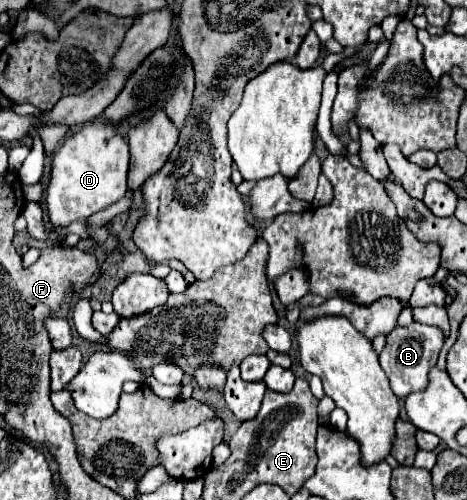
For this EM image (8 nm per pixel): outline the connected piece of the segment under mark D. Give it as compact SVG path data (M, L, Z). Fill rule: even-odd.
M93 121L71 133L53 153L49 183L43 191L43 201L51 223L47 239L63 239L65 233L57 233L59 227L67 227L71 221L81 217L91 217L93 213L99 213L125 197L129 165L129 147L117 127Z

